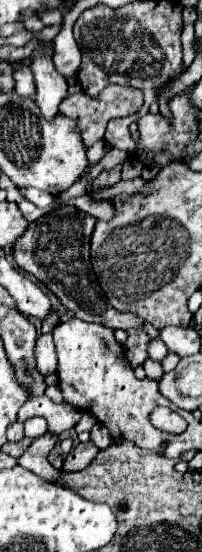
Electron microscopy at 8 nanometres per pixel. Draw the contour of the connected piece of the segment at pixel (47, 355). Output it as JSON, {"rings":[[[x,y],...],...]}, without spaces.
{"rings":[[[40,334],[38,336],[36,360],[38,360],[38,368],[40,368],[40,372],[44,372],[44,376],[48,376],[48,374],[52,374],[56,370],[58,358],[56,358],[52,334]]]}

